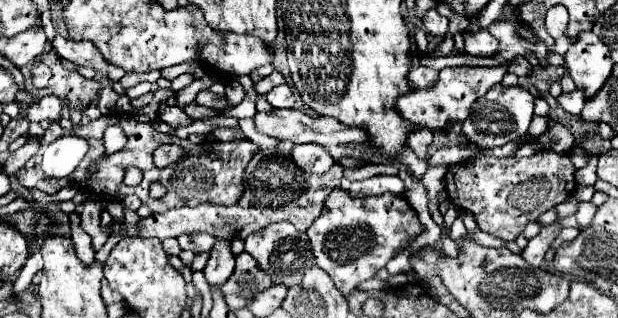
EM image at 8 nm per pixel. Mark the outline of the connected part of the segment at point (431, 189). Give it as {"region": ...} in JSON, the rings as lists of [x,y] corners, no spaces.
{"region":[[[430,165],[424,175],[420,177],[423,182],[428,196],[428,208],[434,221],[443,228],[444,218],[439,211],[437,196],[440,191],[445,189],[444,176],[447,168],[442,165]]]}

